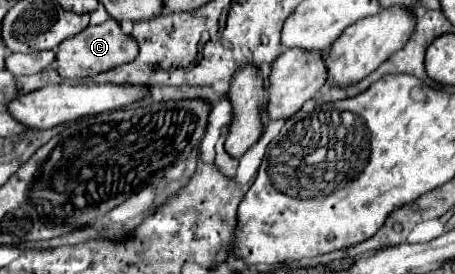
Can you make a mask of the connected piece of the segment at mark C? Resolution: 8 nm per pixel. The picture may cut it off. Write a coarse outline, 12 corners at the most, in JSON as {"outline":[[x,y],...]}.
{"outline":[[115,19],[59,45],[63,79],[83,79],[129,63],[137,43]]}

